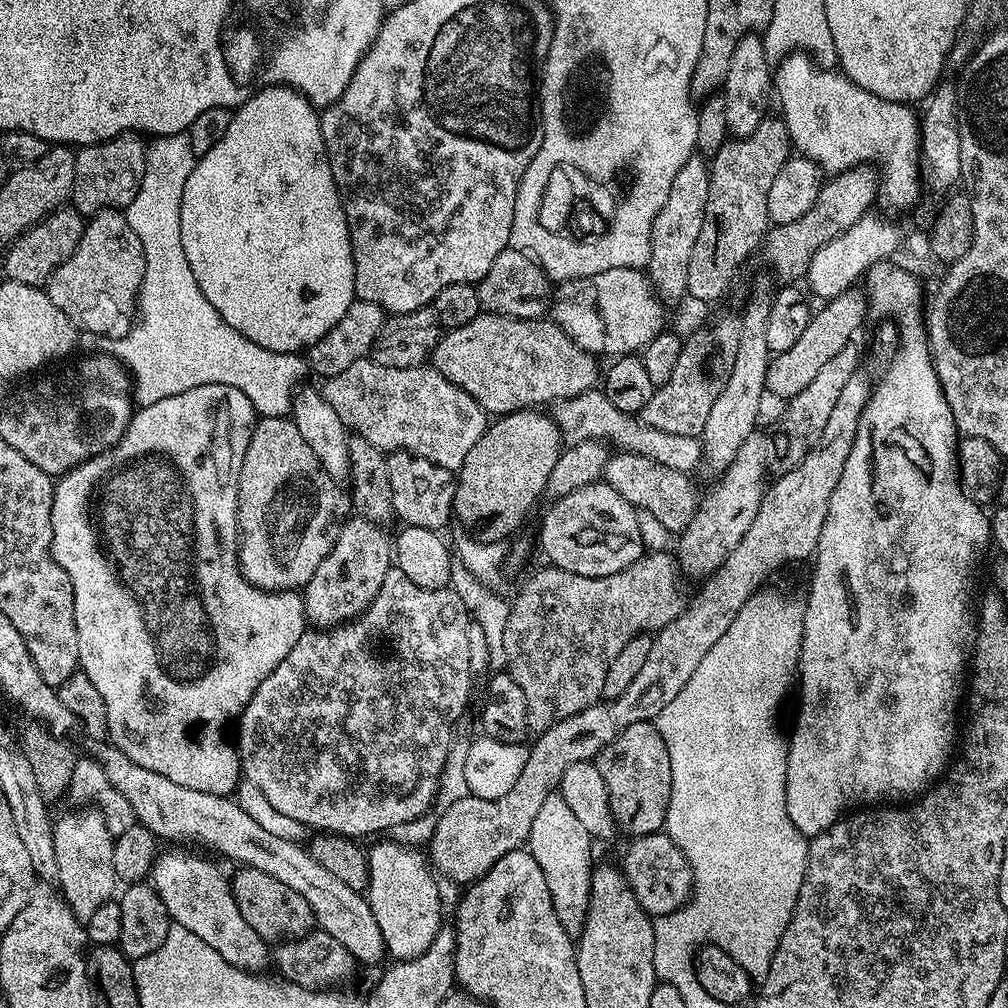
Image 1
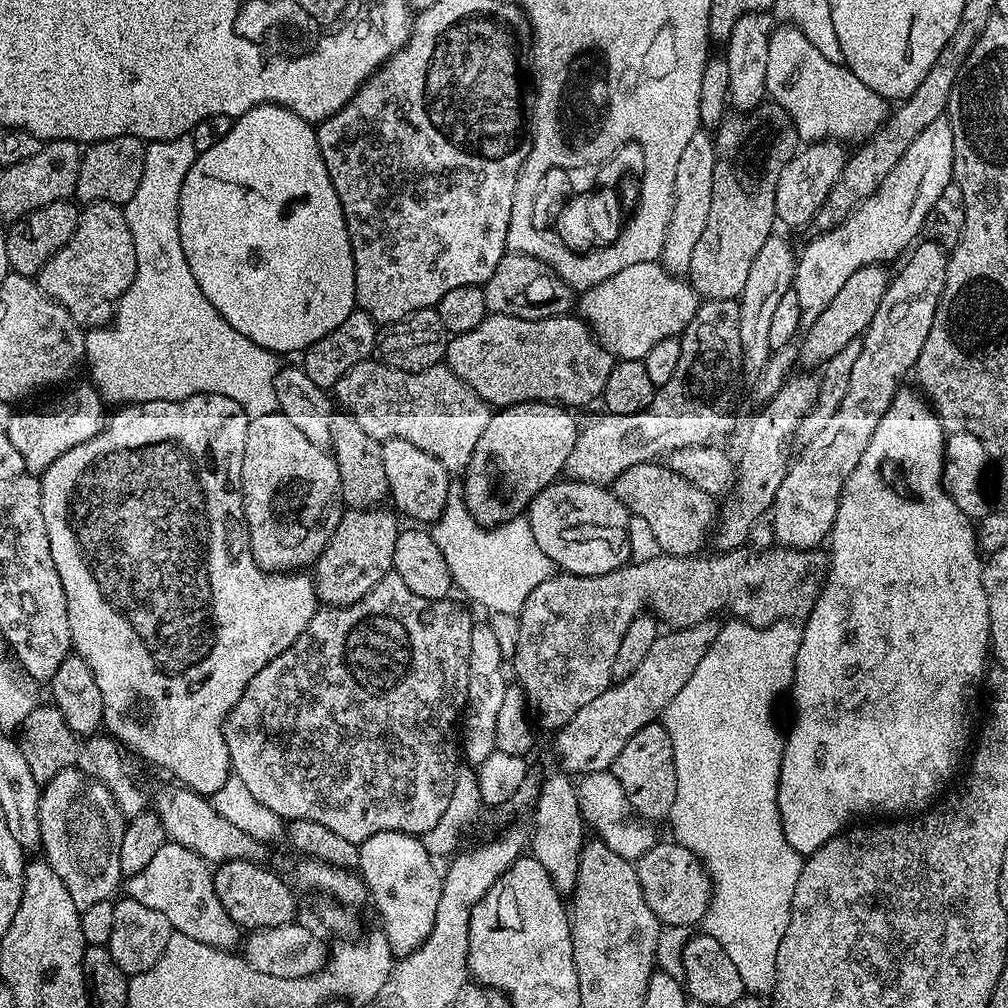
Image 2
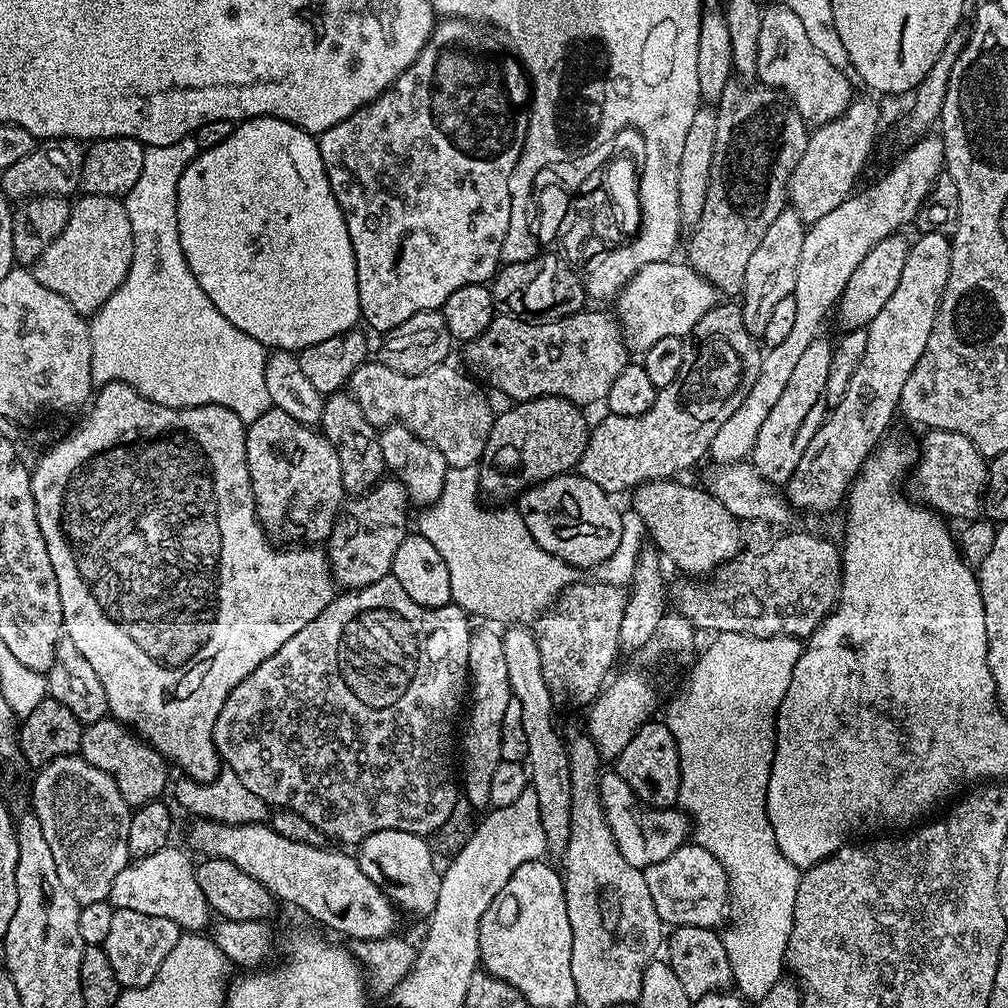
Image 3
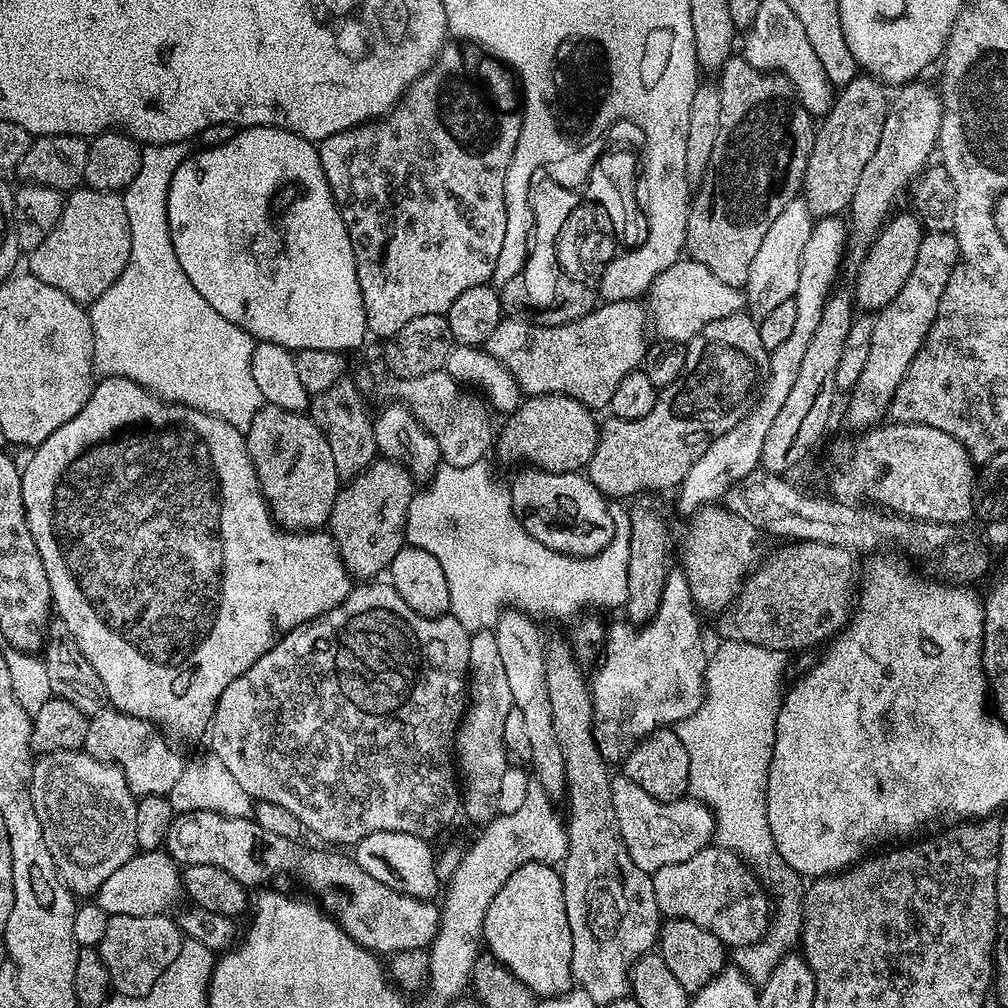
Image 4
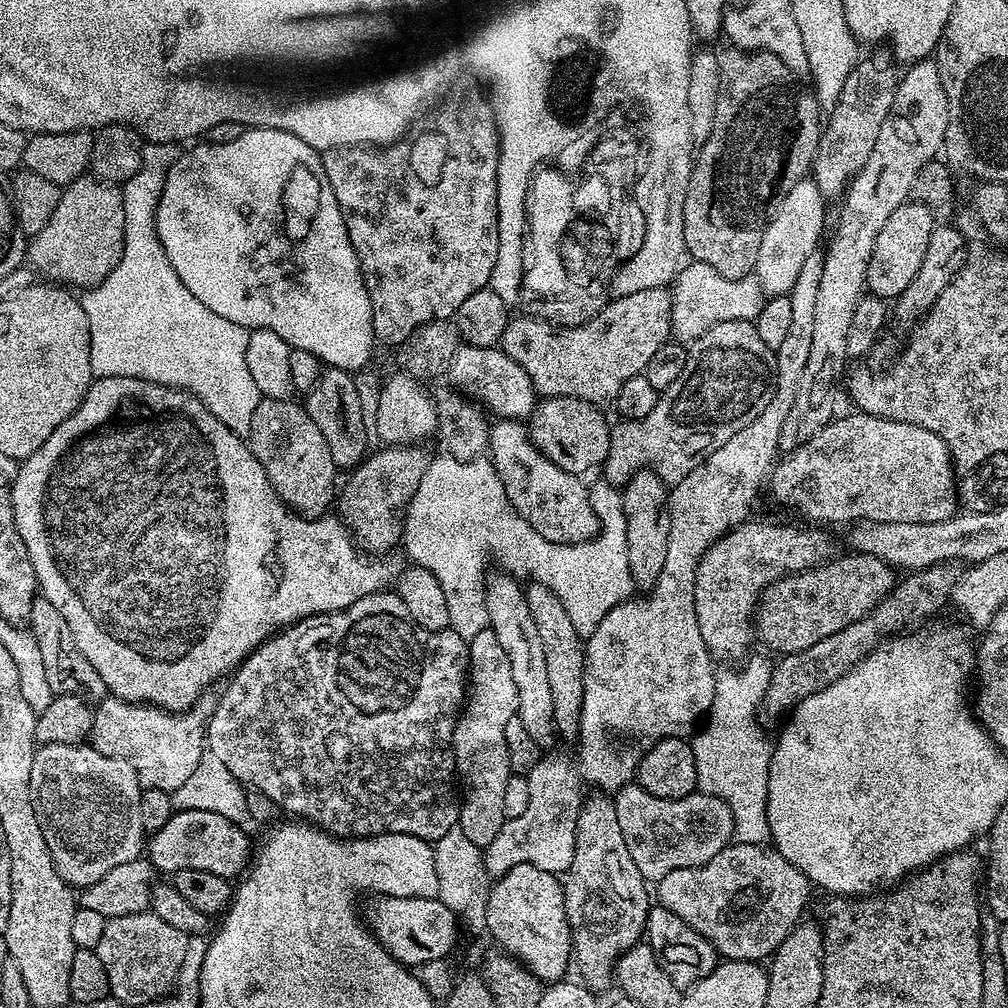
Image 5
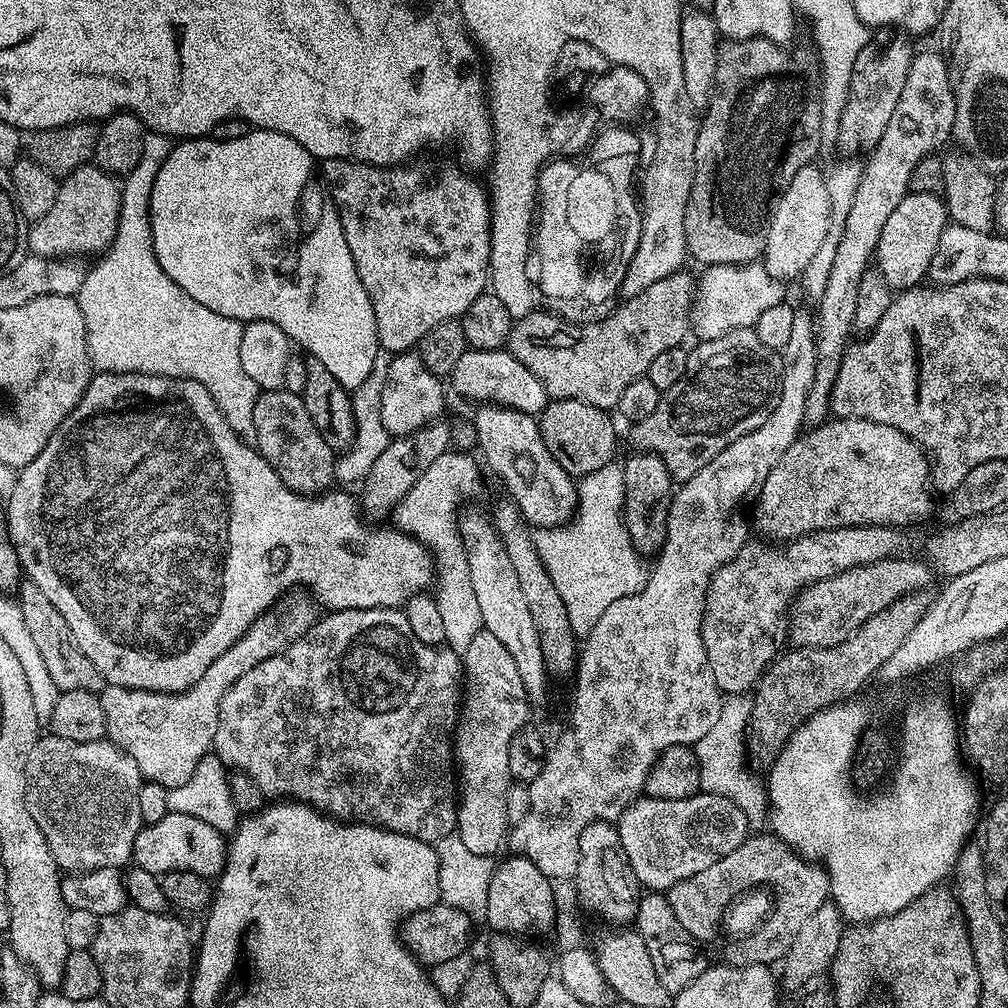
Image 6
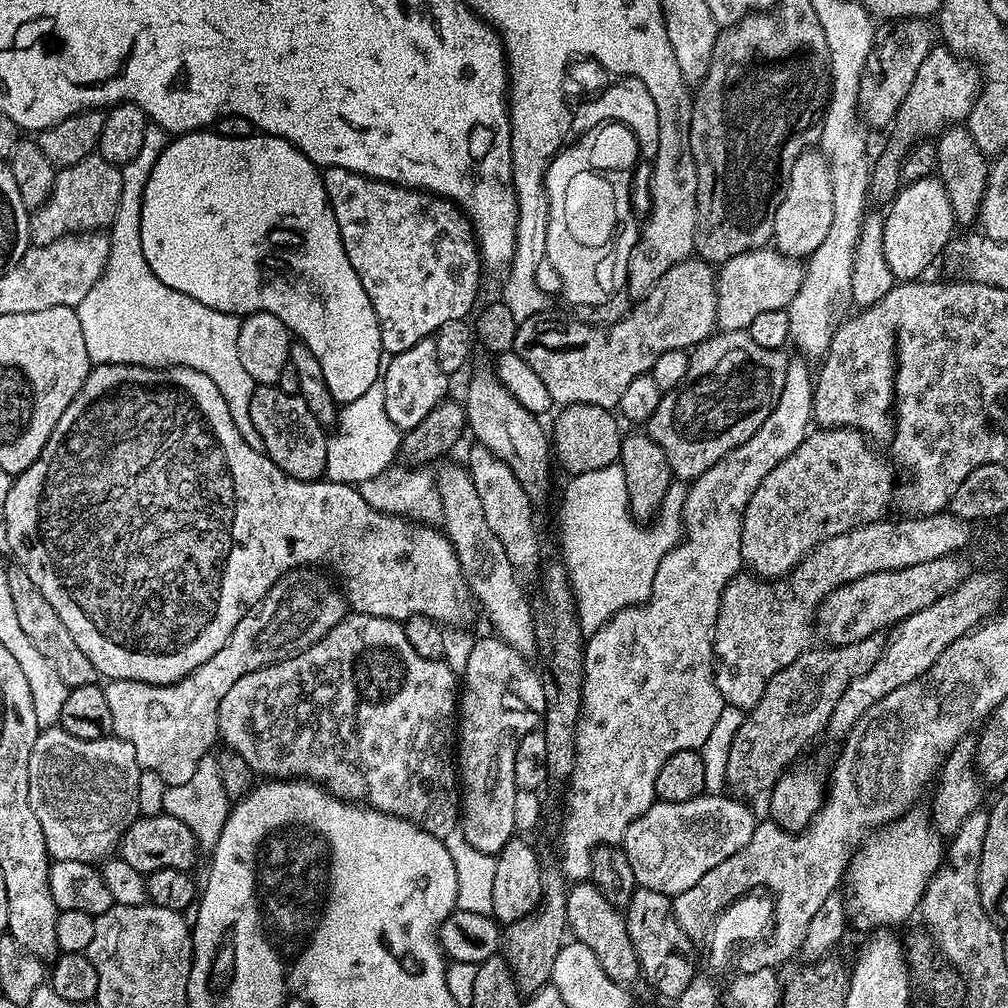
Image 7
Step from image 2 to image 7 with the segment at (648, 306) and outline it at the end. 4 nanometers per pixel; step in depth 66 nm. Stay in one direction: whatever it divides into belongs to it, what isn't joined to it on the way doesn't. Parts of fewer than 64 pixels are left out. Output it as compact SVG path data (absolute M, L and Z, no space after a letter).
M772 246L755 248L752 252L738 254L734 258L725 260L719 269L716 282L716 297L718 298L717 329L721 332L743 332L750 326L750 322L754 322L754 317L757 314L762 314L762 310L787 309L788 303L798 294L798 288L802 286L804 270L805 265L799 259L783 256Z

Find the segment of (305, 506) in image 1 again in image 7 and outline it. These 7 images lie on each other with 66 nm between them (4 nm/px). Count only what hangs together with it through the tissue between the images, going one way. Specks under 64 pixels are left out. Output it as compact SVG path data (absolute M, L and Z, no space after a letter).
M270 384L259 385L250 398L250 418L254 422L254 430L258 430L258 434L262 434L264 455L270 457L284 473L299 480L319 480L325 475L329 433L326 431L325 425L320 424L318 418L314 418L310 406L306 406L303 396L299 394L291 396Z

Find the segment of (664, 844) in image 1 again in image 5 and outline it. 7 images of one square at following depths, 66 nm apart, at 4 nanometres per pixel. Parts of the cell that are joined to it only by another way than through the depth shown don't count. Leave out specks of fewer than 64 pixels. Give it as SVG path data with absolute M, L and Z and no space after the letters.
M733 842L702 866L670 870L670 874L655 885L654 892L660 895L659 907L678 914L686 926L698 930L698 934L709 940L723 959L756 961L756 944L760 944L760 940L744 940L752 952L732 952L732 944L728 944L732 932L728 932L728 924L720 920L724 908L728 908L728 900L732 900L740 888L748 888L748 884L756 884L756 888L764 888L764 892L776 892L776 900L784 896L784 900L788 900L788 916L805 915L804 903L808 900L810 881L772 846Z

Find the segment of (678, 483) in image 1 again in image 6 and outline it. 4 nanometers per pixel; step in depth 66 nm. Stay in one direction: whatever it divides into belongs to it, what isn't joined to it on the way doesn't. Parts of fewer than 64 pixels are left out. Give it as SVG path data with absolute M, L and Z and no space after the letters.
M869 524L812 532L809 536L800 536L783 546L769 546L764 542L749 542L741 546L740 553L729 564L720 565L720 569L712 575L708 587L708 601L704 603L704 621L700 627L708 665L721 693L748 694L761 682L769 665L781 655L785 647L783 644L786 644L788 613L793 600L805 588L854 566L899 557L903 553L900 551L904 548L904 535L898 528Z

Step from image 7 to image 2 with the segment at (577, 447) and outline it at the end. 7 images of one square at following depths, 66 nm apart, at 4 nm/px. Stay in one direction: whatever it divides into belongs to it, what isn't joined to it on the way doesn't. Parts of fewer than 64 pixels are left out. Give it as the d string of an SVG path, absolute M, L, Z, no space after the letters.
M546 400L493 411L462 476L462 495L475 520L493 528L517 519L543 488L557 483L576 441L578 423L571 415L567 407Z

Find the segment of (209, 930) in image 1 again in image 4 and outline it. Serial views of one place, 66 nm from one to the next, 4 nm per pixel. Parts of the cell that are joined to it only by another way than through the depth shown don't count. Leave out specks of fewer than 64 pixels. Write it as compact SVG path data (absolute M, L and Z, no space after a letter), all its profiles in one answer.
M137 851L136 855L130 858L130 862L126 862L126 866L118 866L118 870L114 870L114 874L110 874L110 878L106 878L106 882L102 882L102 886L94 894L94 903L102 906L102 910L106 910L108 917L121 916L122 914L130 914L131 916L158 916L165 910L168 910L168 907L176 899L181 899L181 896L182 872L176 861L168 855L167 851Z

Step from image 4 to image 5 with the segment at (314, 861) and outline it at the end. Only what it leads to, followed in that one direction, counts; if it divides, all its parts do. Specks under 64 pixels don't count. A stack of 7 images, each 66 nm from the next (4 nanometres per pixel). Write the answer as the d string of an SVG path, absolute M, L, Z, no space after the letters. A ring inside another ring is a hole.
M210 810L173 811L170 822L162 830L151 833L146 840L146 859L157 873L171 874L178 870L210 870L222 879L231 881L247 869L254 844L248 841L245 829L239 824L210 814ZM376 894L371 897L371 900L372 905L368 908L368 924L366 923L367 931L375 936L376 941L382 945L382 947L385 948L399 964L405 966L419 966L426 962L434 962L435 960L443 960L451 957L452 947L456 944L456 922L458 926L458 916L455 912L450 910L450 906L446 906L442 901L436 899L435 896L382 896Z

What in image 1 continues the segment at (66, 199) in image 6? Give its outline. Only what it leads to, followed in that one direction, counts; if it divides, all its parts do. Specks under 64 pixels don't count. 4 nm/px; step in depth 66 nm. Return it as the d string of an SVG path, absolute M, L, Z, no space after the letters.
M107 208L95 213L85 223L74 254L54 270L46 291L50 302L54 302L81 333L93 332L96 336L115 338L126 335L134 323L145 270L142 242L138 234L130 230L127 215L115 208Z

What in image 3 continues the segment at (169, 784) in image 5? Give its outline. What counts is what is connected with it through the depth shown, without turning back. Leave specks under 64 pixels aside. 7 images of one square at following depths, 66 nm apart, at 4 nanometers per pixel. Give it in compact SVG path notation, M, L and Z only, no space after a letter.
M105 718L87 725L82 734L78 755L90 762L90 766L98 766L98 770L110 774L118 790L122 790L122 798L126 798L126 802L132 805L133 809L140 808L152 800L159 800L165 795L163 792L168 784L169 761L119 720Z

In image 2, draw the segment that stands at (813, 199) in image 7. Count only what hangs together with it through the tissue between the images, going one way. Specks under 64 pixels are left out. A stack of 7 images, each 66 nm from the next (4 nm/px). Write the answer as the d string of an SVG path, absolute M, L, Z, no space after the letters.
M773 234L766 238L762 250L754 257L750 266L750 274L746 274L746 290L742 290L739 298L740 321L738 322L738 334L742 337L742 358L744 359L743 371L755 378L766 366L774 349L770 346L770 325L774 309L778 307L778 301L782 294L792 291L792 280L796 277L797 253L792 252L788 240L779 234Z

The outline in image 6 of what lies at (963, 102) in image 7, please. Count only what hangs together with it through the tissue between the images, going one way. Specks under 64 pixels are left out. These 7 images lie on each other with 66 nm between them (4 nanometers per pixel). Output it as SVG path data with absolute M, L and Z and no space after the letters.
M936 50L917 51L910 62L906 86L902 86L898 106L894 106L894 115L886 126L886 134L882 134L876 147L867 153L868 161L863 161L858 194L854 194L854 206L850 206L850 215L843 225L844 233L834 254L834 266L830 266L830 278L826 278L826 290L820 295L818 308L814 311L818 358L804 411L804 419L809 425L823 424L829 419L834 378L838 378L838 366L848 351L848 335L854 332L852 323L858 303L858 286L862 282L862 274L868 272L873 263L882 226L886 226L886 218L890 218L898 202L908 195L914 166L918 166L922 158L939 153L939 148L953 139L955 109L956 98L948 73L948 61Z

